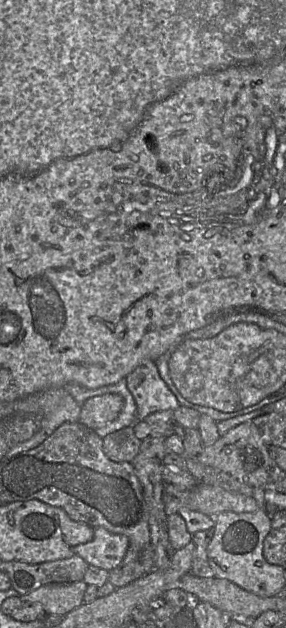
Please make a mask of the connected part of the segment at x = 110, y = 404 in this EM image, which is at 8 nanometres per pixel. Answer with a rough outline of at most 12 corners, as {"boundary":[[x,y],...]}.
{"boundary":[[102,394],[81,406],[79,422],[95,430],[114,421],[124,405]]}

